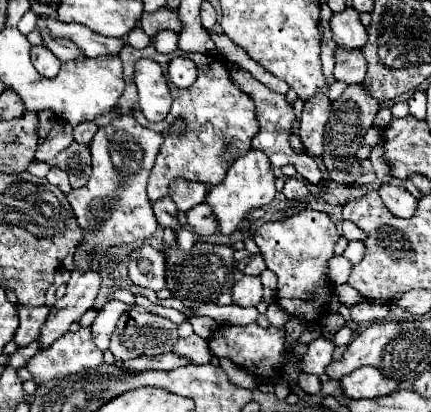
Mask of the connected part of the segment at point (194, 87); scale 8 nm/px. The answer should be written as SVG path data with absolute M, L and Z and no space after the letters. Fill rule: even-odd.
M126 45L120 51L120 59L122 59L122 65L124 65L124 81L126 81L126 89L124 89L122 97L118 99L120 111L118 113L108 111L100 119L96 119L96 123L108 125L114 117L130 113L130 115L136 117L136 121L140 125L144 125L148 129L156 129L158 133L164 135L164 145L158 151L154 169L152 169L150 179L148 179L148 197L150 197L152 203L168 197L170 195L168 183L172 183L176 179L210 183L210 185L220 183L226 175L226 163L230 161L230 157L238 155L238 151L248 151L252 137L258 133L258 119L254 115L252 99L248 95L244 95L242 91L238 91L238 87L230 79L228 67L218 57L202 55L202 53L188 53L186 57L190 61L194 61L194 65L198 69L196 81L186 89L170 85L174 103L172 103L168 117L162 123L150 123L138 107L138 93L136 93L136 85L134 85L134 63L142 57L150 57L150 59L158 61L162 65L162 69L166 71L170 59L174 59L178 55L174 55L174 53L160 55L160 53L156 53L154 45L148 45L146 49L134 49L134 47ZM176 119L182 119L186 123L186 131L180 133L180 135L168 133L168 127Z

